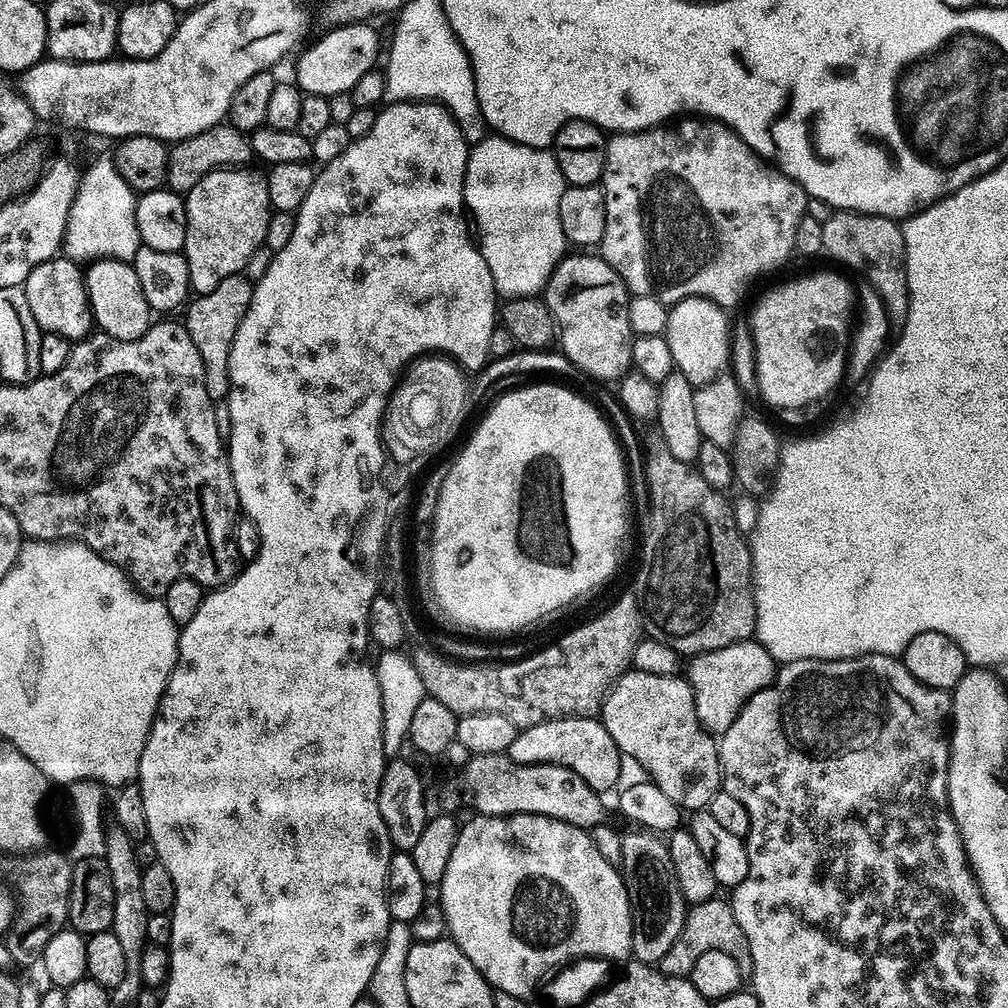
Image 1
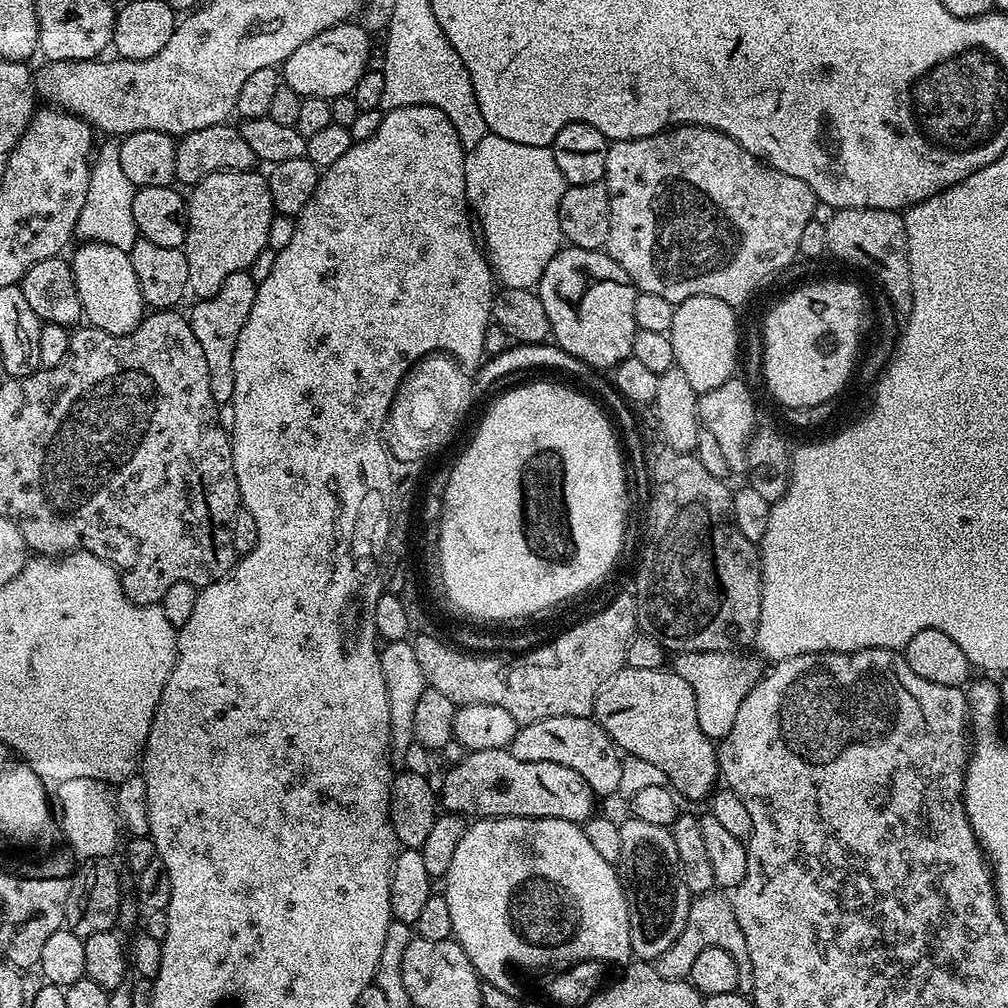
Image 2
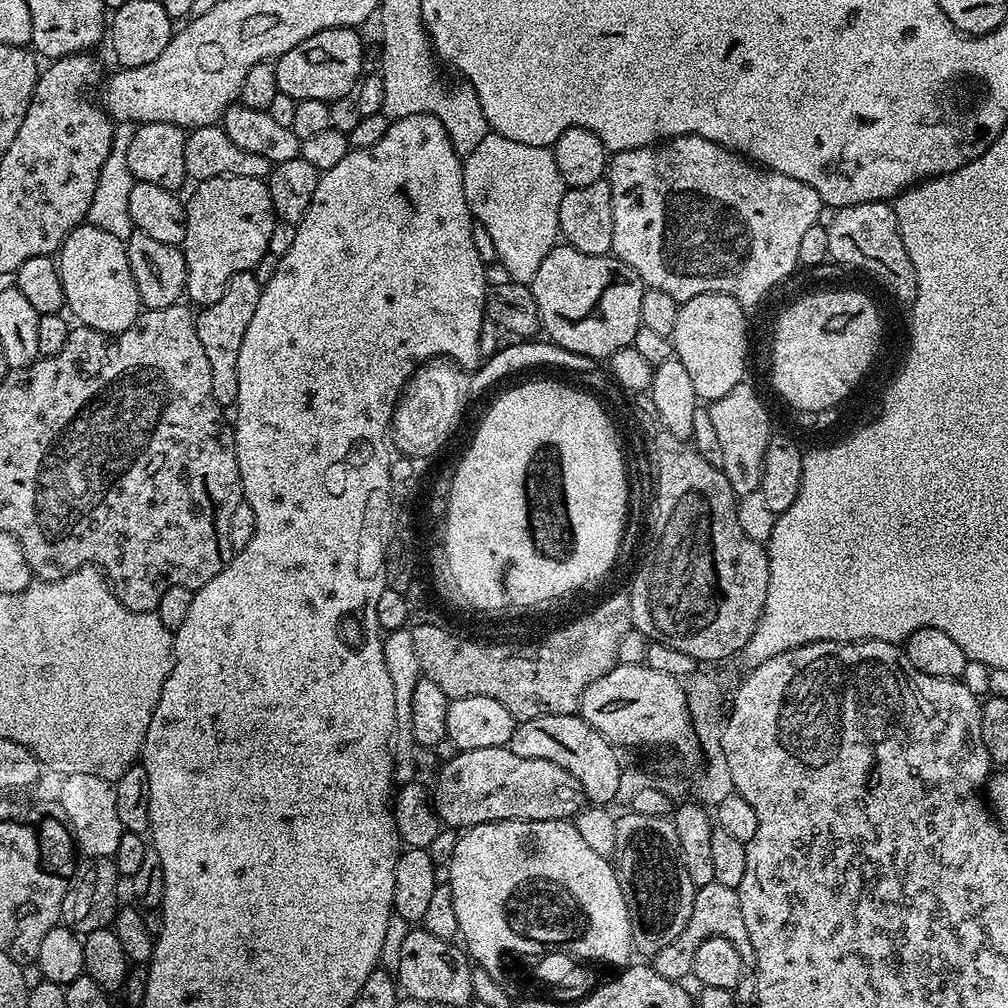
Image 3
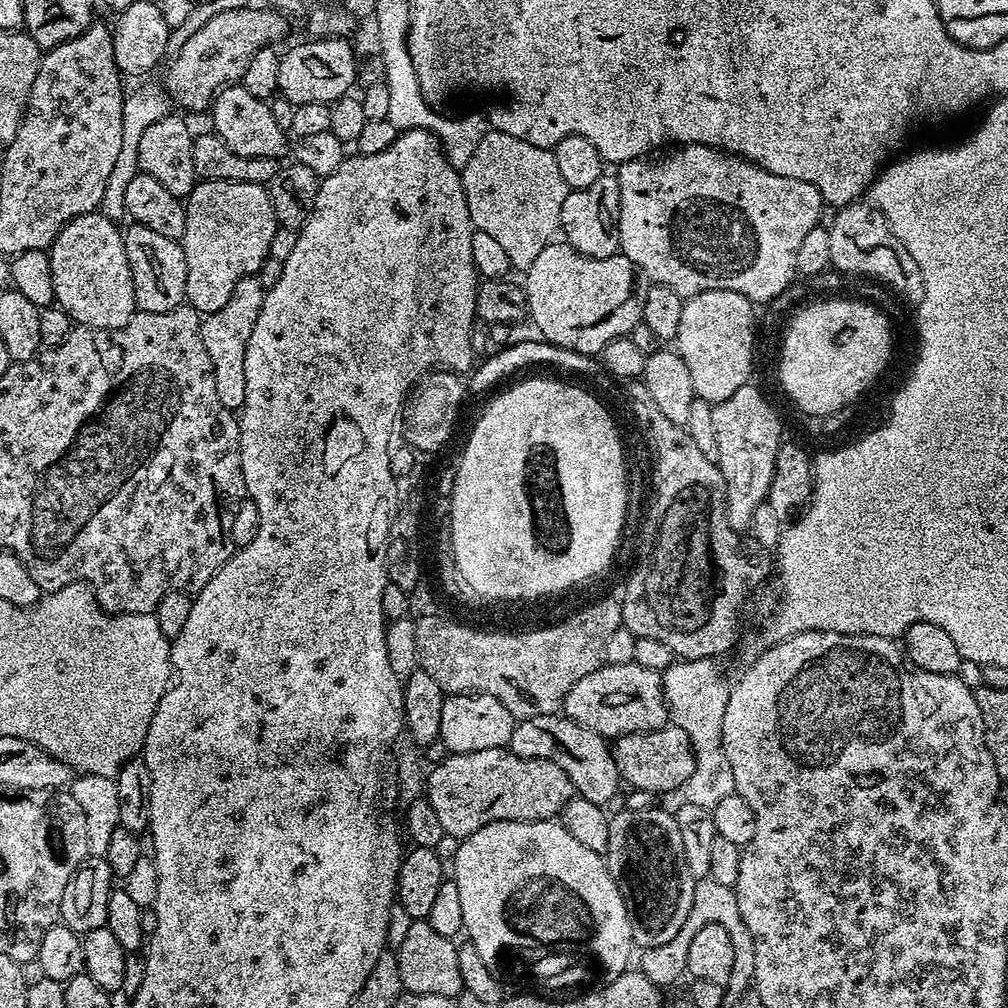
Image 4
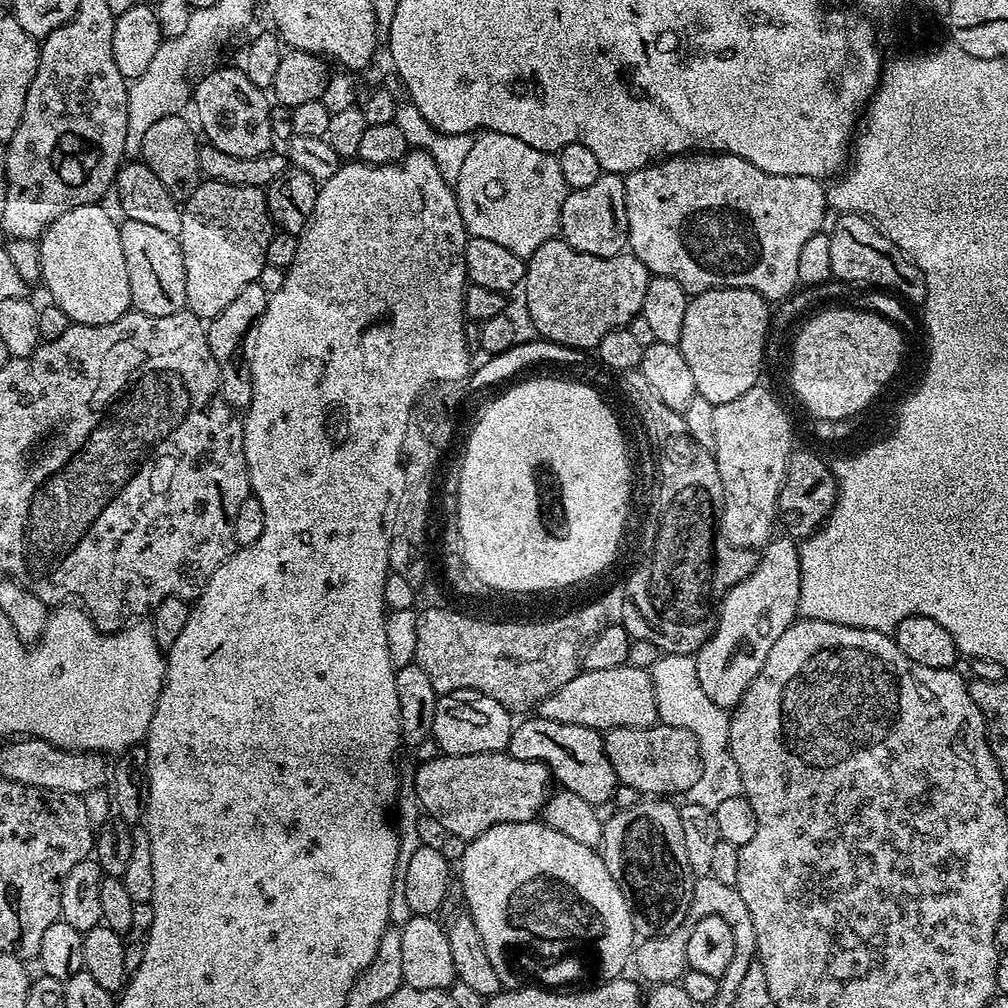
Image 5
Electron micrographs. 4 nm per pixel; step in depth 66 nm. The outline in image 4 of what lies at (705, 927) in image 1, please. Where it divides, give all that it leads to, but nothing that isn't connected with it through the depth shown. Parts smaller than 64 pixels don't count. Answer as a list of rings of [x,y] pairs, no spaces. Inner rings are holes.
[[[711,878],[697,880],[694,886],[694,902],[690,902],[690,914],[686,914],[686,922],[678,929],[678,934],[670,938],[670,942],[662,942],[662,946],[643,949],[638,956],[638,968],[650,982],[657,986],[672,984],[686,972],[686,954],[690,950],[690,942],[698,935],[702,926],[717,924],[730,934],[734,942],[734,970],[732,977],[726,985],[732,1000],[742,998],[754,984],[754,938],[750,938],[750,930],[742,918],[742,910],[738,910],[738,898],[736,889],[730,886],[722,886],[722,882],[714,882]]]

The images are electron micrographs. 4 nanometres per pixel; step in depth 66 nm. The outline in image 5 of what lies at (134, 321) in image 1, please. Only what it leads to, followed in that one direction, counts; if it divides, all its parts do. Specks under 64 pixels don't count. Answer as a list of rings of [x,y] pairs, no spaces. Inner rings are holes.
[[[97,202],[78,206],[54,221],[38,237],[40,245],[40,280],[48,287],[51,303],[57,304],[73,324],[112,324],[132,308],[130,277],[126,274],[126,258],[122,255],[119,223]]]

